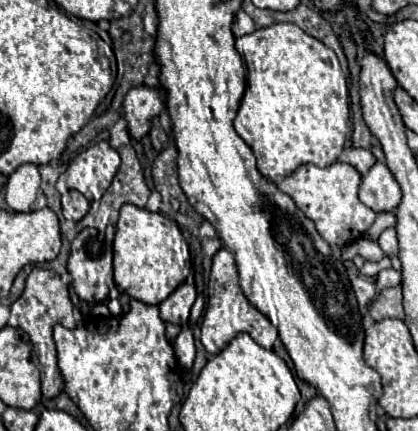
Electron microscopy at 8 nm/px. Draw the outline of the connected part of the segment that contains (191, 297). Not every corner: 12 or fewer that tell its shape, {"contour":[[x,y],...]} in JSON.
{"contour":[[182,283],[158,309],[164,323],[184,325],[197,298],[195,285]]}

